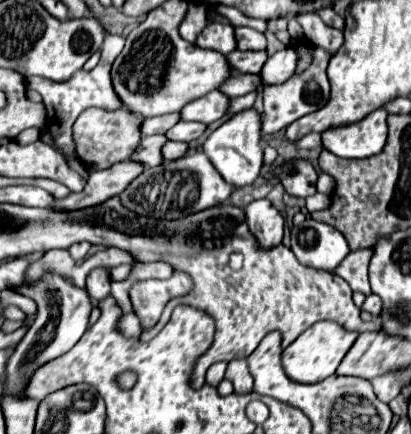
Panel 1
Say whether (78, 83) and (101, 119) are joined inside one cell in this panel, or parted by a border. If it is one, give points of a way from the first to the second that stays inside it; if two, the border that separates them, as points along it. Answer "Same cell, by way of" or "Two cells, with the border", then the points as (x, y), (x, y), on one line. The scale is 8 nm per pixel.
Two cells, with the border (82, 163), (75, 152), (75, 143), (72, 137), (72, 127), (75, 120), (85, 110), (92, 107), (108, 111), (118, 110), (123, 107)

